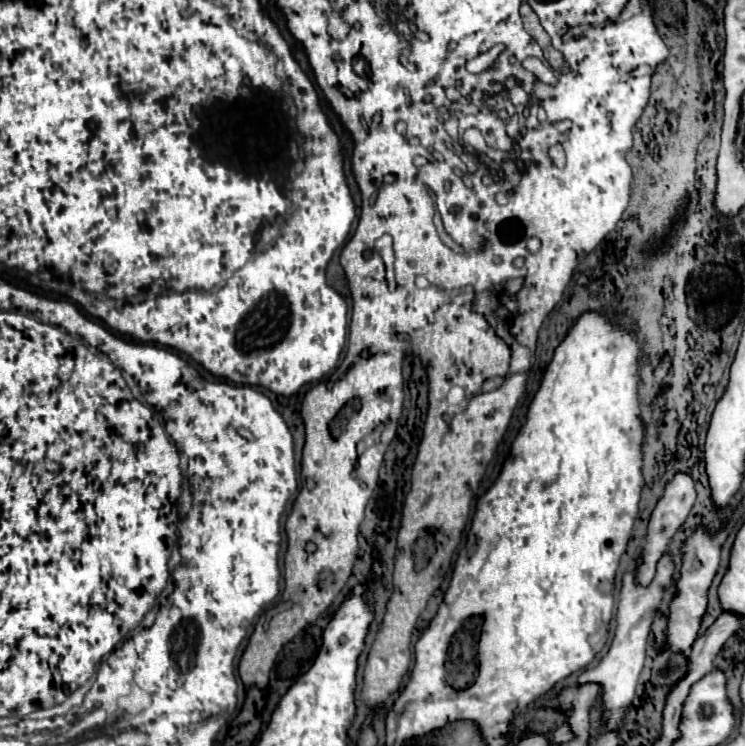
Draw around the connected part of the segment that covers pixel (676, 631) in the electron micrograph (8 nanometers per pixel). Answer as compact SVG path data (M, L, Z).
M698 528L684 544L682 548L682 576L678 582L678 592L674 600L670 602L670 620L668 620L668 642L676 646L680 652L690 650L692 642L698 638L698 628L702 614L706 610L706 592L712 584L712 578L718 570L720 562L720 546L724 544L728 532L718 532L716 536L710 536L704 528Z

